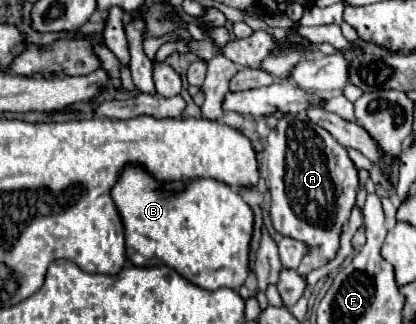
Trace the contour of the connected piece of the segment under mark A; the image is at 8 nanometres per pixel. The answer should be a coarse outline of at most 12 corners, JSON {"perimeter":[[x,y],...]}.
{"perimeter":[[307,113],[267,137],[271,221],[311,247],[339,249],[359,177]]}

